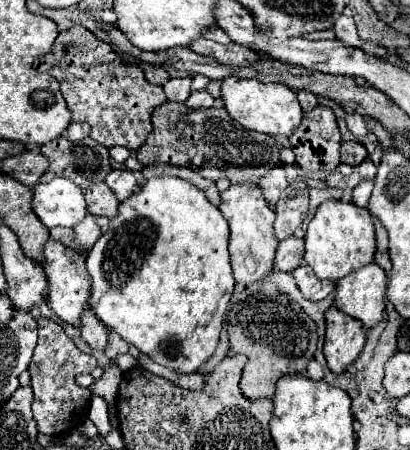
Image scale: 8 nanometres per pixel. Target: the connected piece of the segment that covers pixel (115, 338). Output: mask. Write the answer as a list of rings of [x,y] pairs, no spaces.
[[[109,330],[109,342],[105,348],[105,354],[109,356],[109,359],[115,360],[118,356],[127,353],[128,350],[129,344],[115,330]]]

